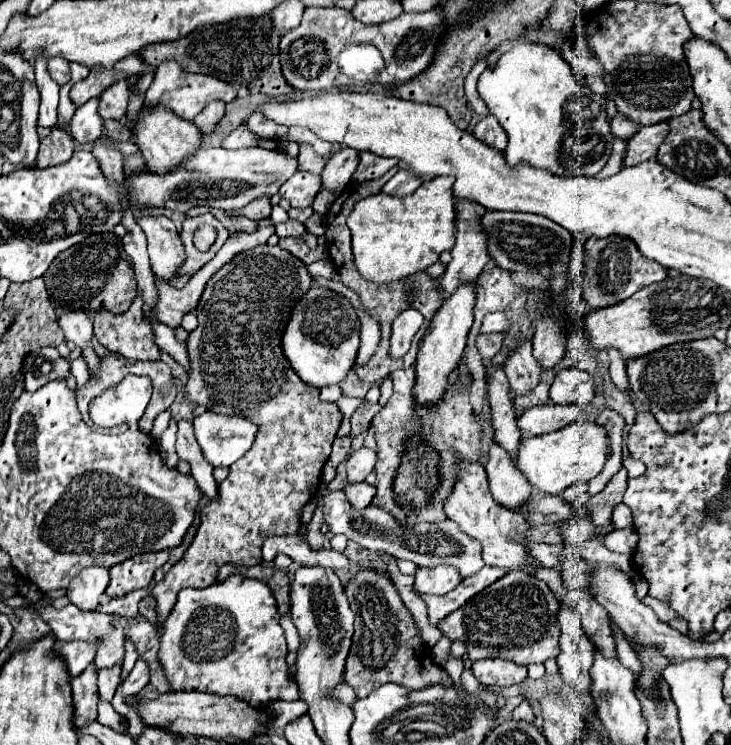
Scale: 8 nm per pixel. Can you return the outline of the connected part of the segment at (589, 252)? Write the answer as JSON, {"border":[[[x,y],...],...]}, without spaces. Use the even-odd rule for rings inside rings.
{"border":[[[612,235],[606,239],[590,237],[584,251],[584,277],[578,287],[590,309],[602,309],[616,305],[632,297],[638,289],[664,279],[668,279],[668,269],[644,257],[632,239],[620,235]]]}

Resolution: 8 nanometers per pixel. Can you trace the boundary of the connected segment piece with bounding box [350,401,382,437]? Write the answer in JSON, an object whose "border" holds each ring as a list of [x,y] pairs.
{"border":[[[362,403],[356,411],[354,411],[354,415],[352,415],[352,419],[350,419],[350,423],[352,423],[352,431],[350,431],[350,437],[356,437],[356,435],[360,435],[362,431],[366,431],[368,427],[370,427],[370,421],[374,419],[374,415],[378,413],[382,409],[382,405],[380,403]]]}

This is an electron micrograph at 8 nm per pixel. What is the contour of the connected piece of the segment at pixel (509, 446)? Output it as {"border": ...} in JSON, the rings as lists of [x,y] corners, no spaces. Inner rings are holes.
{"border":[[[494,367],[488,375],[490,383],[490,407],[492,407],[492,423],[496,429],[496,443],[500,443],[512,457],[516,455],[522,433],[516,427],[514,403],[510,397],[510,385],[502,367]]]}

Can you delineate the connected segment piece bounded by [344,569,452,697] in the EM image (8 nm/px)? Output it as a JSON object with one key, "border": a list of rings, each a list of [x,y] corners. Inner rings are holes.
{"border":[[[376,569],[358,571],[344,587],[344,593],[348,597],[350,609],[356,615],[352,647],[346,657],[344,683],[348,683],[358,693],[358,697],[366,697],[370,691],[390,681],[410,691],[426,689],[430,685],[448,687],[452,683],[448,673],[434,663],[432,653],[430,663],[422,663],[426,657],[424,645],[418,637],[418,629],[410,611],[404,607],[400,595],[392,585],[390,575]]]}

